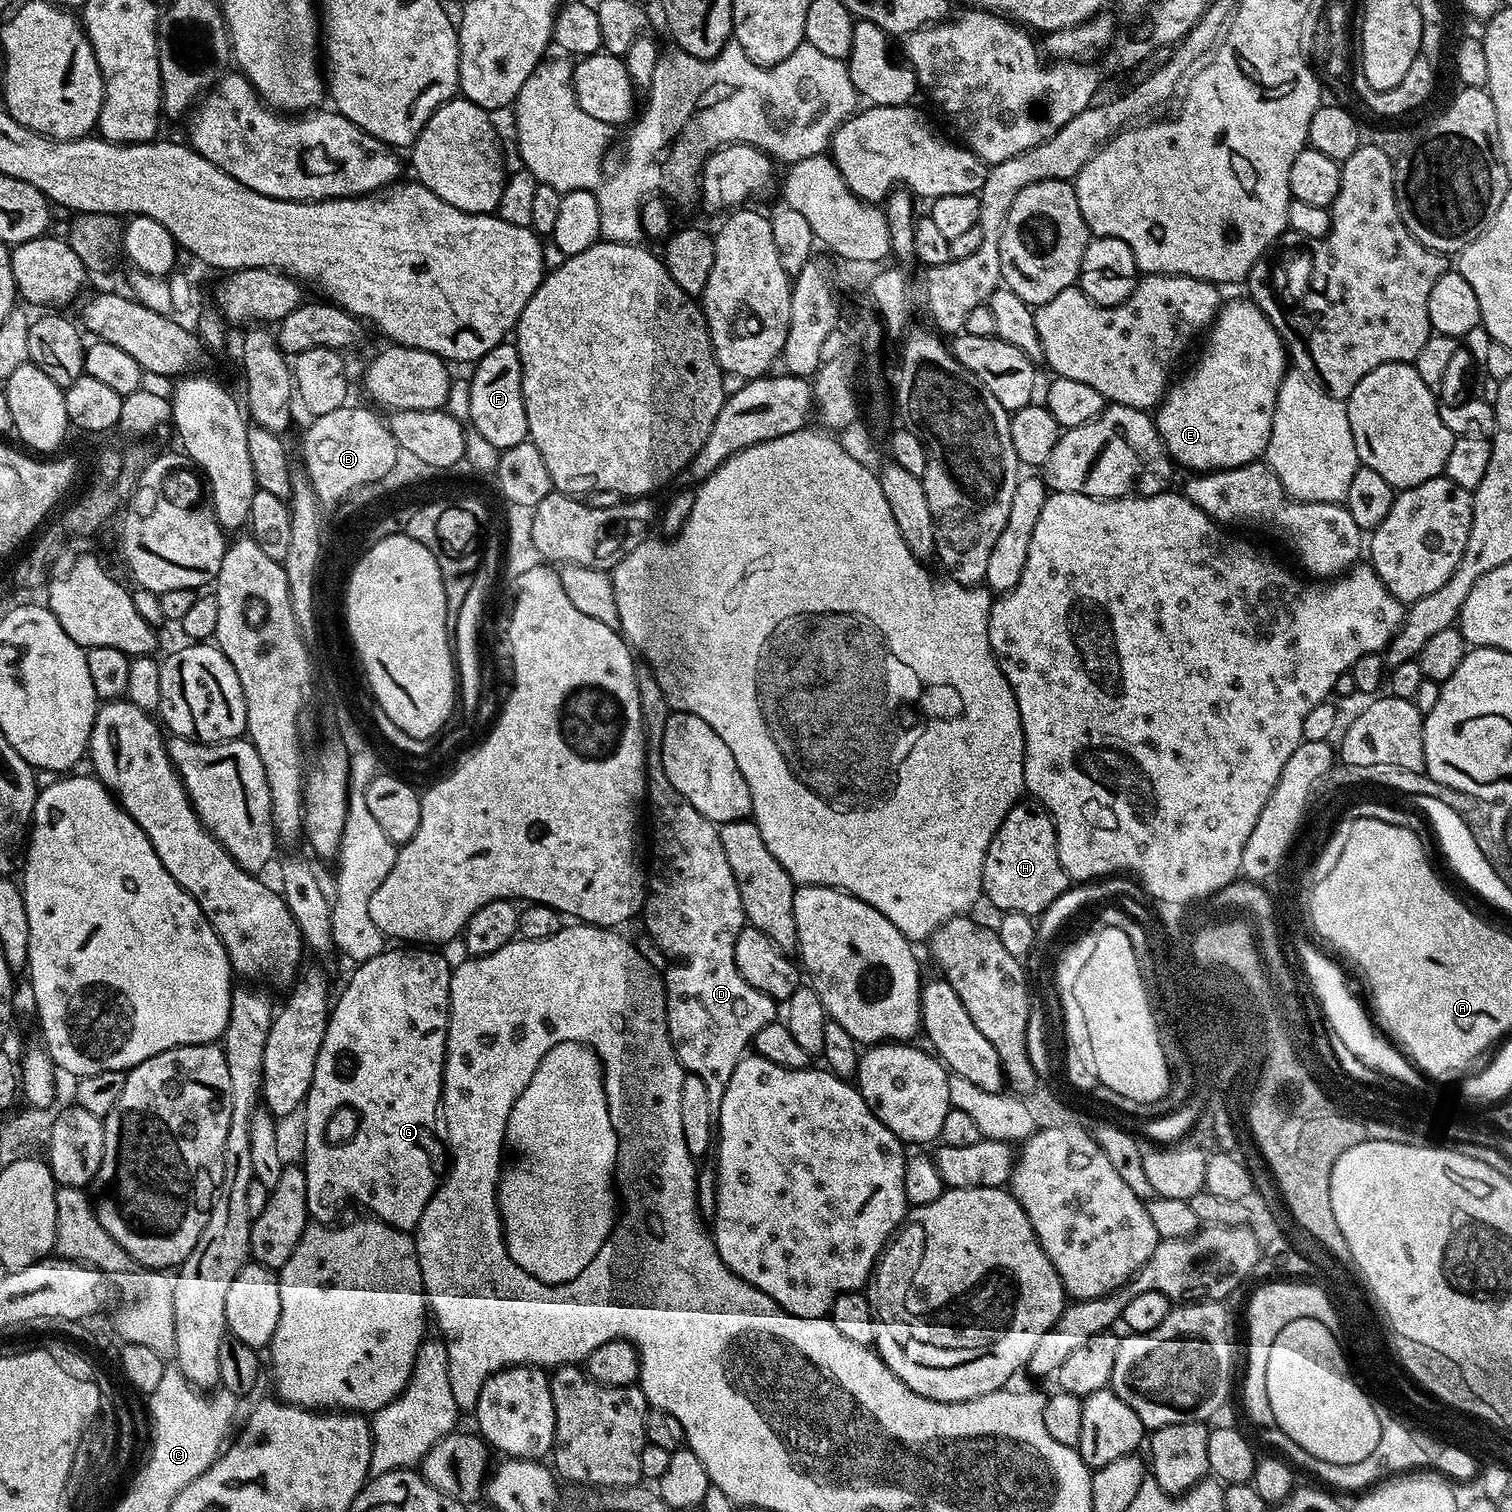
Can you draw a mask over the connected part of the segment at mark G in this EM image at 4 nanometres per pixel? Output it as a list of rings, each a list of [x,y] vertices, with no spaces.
[[[400,946],[397,952],[385,950],[378,953],[374,958],[370,958],[365,964],[356,964],[353,967],[352,977],[348,980],[348,985],[340,992],[340,997],[335,997],[334,1003],[331,1005],[328,1013],[328,1025],[324,1031],[322,1038],[322,1046],[318,1050],[318,1058],[314,1066],[314,1078],[310,1082],[310,1090],[308,1097],[304,1100],[302,1105],[302,1113],[304,1112],[304,1160],[302,1159],[302,1167],[306,1174],[306,1198],[308,1199],[308,1215],[316,1222],[332,1222],[336,1215],[340,1212],[339,1204],[344,1204],[347,1200],[353,1200],[356,1204],[361,1204],[364,1208],[369,1208],[371,1215],[375,1219],[386,1222],[395,1228],[402,1228],[405,1230],[415,1229],[416,1223],[422,1218],[422,1214],[426,1210],[426,1206],[430,1202],[430,1198],[436,1193],[438,1185],[441,1183],[442,1177],[446,1172],[446,1148],[442,1143],[441,1137],[438,1135],[438,1113],[441,1111],[440,1107],[440,1091],[444,1088],[444,1055],[446,1054],[446,1038],[448,1037],[448,1007],[450,1006],[450,978],[452,977],[453,965],[448,964],[448,960],[443,956],[443,951],[433,950],[428,946]]]

